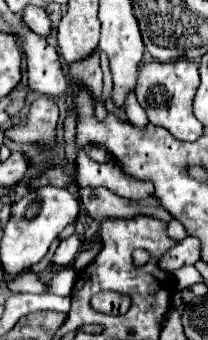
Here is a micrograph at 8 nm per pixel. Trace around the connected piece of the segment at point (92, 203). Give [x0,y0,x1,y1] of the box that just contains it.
[79,188,173,222]

